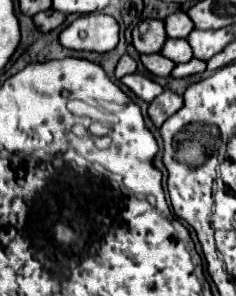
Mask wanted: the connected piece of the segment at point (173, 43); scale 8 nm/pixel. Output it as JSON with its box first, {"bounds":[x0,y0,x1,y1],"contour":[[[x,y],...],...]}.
{"bounds":[162,40,194,64],"contour":[[[166,40],[162,52],[162,56],[174,60],[176,64],[180,62],[190,62],[194,56],[192,56],[192,48],[188,44],[188,40]]]}

